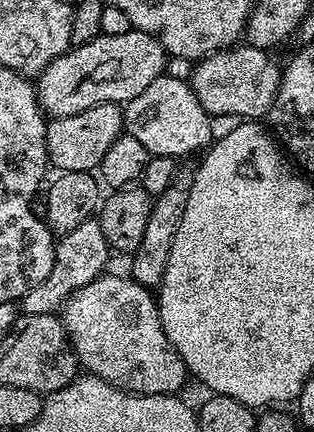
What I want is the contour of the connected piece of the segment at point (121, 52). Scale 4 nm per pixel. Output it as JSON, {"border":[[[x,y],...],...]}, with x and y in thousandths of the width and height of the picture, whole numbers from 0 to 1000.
{"border":[[[427,67],[382,81],[318,76],[271,104],[229,109],[124,167],[124,245],[153,269],[191,275],[296,252],[296,243],[325,238],[395,243],[525,171],[535,139],[532,116],[487,86],[475,86],[475,76]]]}

